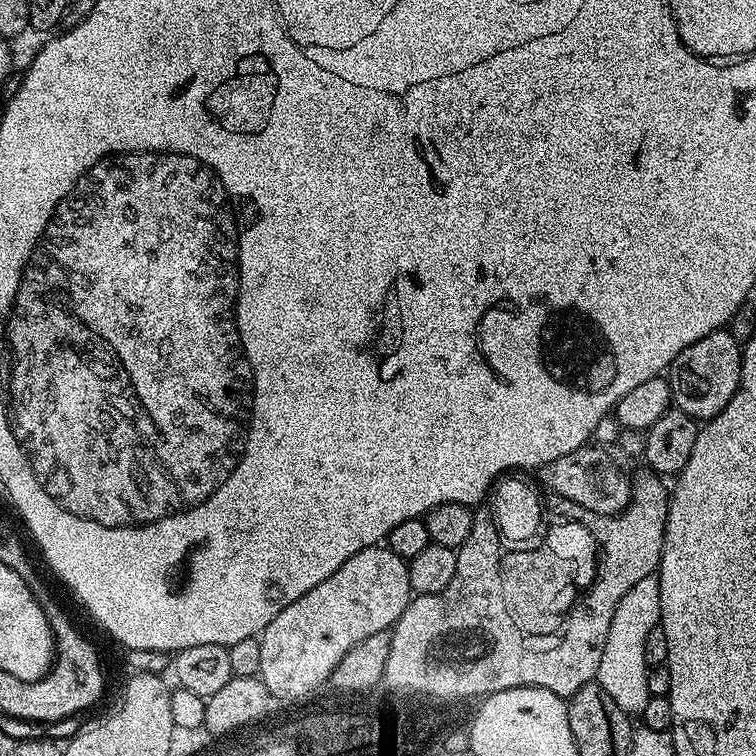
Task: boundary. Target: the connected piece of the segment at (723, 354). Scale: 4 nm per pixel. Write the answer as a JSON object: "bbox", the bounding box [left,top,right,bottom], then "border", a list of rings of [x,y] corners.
{"bbox":[666,330,742,422],"border":[[[721,330],[698,338],[666,369],[666,379],[672,391],[672,402],[697,422],[707,422],[718,415],[730,398],[734,398],[740,385],[740,361],[742,359],[741,341],[733,338],[731,331]]]}

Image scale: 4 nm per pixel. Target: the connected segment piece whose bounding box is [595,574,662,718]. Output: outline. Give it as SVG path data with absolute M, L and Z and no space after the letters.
M653 574L641 578L638 583L626 590L622 602L614 606L614 619L610 621L610 634L606 634L606 650L602 650L602 662L598 662L595 683L599 684L614 703L630 718L639 717L646 710L650 697L648 691L648 672L650 665L646 662L646 638L650 630L660 623L660 577Z

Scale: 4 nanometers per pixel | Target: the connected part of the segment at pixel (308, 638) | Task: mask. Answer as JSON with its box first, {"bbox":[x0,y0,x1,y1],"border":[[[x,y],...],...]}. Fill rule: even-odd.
{"bbox":[259,546,414,698],"border":[[[386,546],[367,548],[354,558],[342,562],[342,566],[326,582],[318,582],[314,590],[302,594],[298,602],[290,602],[286,610],[282,610],[266,625],[259,637],[262,660],[260,662],[259,679],[264,681],[273,697],[291,698],[306,691],[310,682],[320,676],[327,677],[331,669],[336,667],[337,660],[352,649],[362,638],[370,638],[370,634],[387,632],[395,625],[398,617],[404,613],[408,601],[414,593],[408,577],[408,566],[398,554],[394,554]]]}

